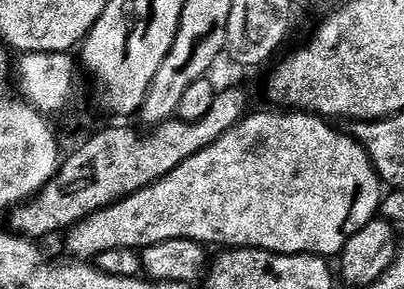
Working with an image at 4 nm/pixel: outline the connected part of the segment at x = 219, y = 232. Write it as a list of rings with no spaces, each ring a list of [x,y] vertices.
[[[272,112],[276,114],[255,114],[249,113],[226,136],[214,140],[210,148],[202,148],[198,156],[190,156],[186,164],[178,164],[170,176],[134,192],[128,198],[121,198],[113,206],[106,207],[105,210],[94,212],[86,216],[77,226],[67,231],[68,250],[73,254],[71,256],[76,260],[95,260],[99,254],[106,252],[106,248],[130,248],[134,251],[145,250],[148,246],[162,244],[166,240],[194,240],[203,244],[205,247],[220,246],[216,248],[243,248],[245,250],[269,250],[275,254],[318,254],[321,256],[339,255],[344,246],[366,224],[370,224],[373,218],[377,217],[380,208],[380,199],[382,197],[382,183],[380,174],[374,168],[370,156],[364,150],[364,145],[357,142],[351,133],[340,130],[331,130],[329,123],[325,119],[307,112]]]

